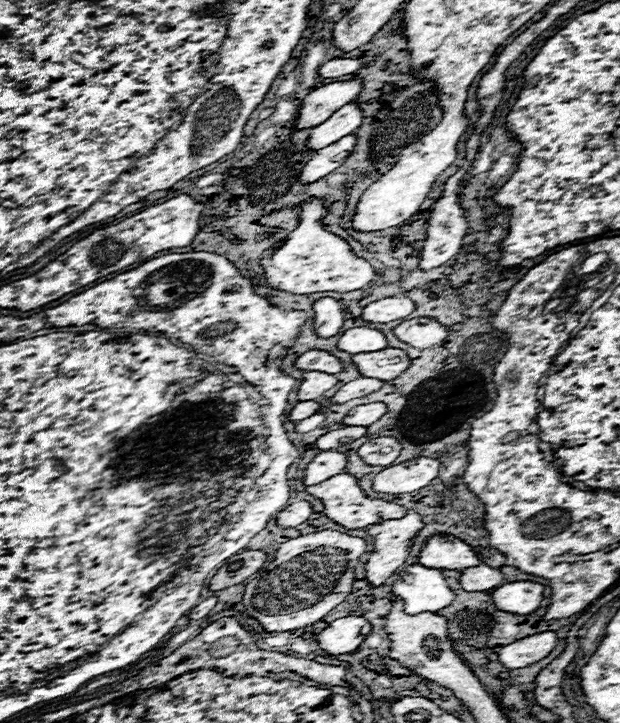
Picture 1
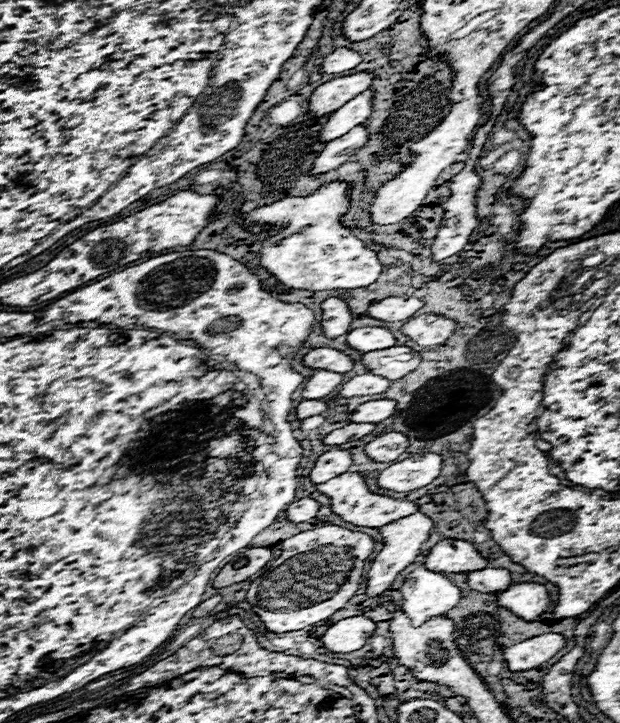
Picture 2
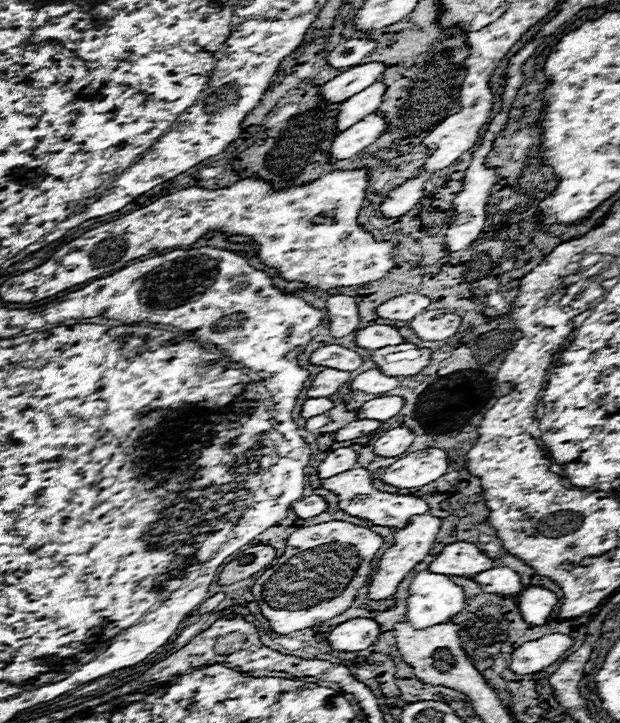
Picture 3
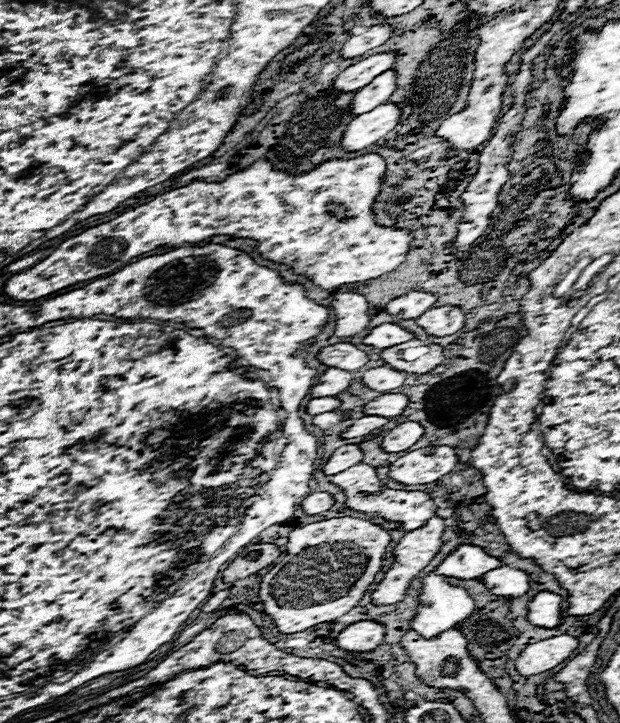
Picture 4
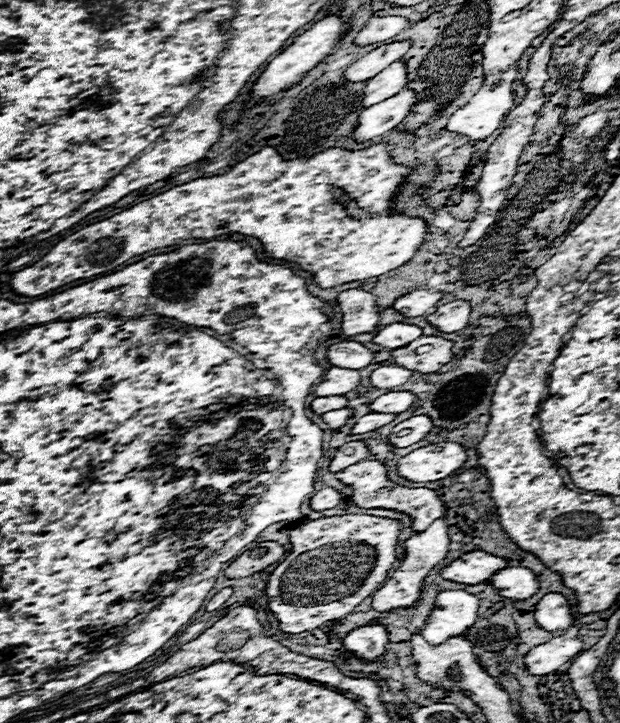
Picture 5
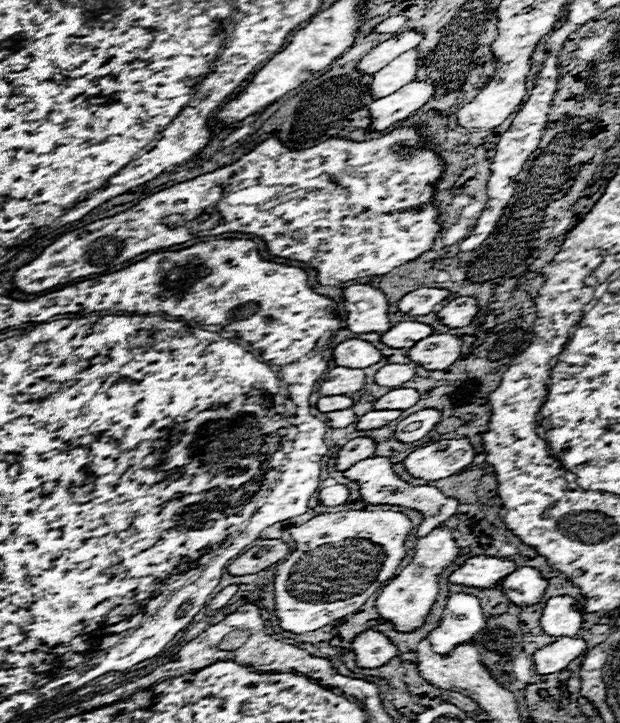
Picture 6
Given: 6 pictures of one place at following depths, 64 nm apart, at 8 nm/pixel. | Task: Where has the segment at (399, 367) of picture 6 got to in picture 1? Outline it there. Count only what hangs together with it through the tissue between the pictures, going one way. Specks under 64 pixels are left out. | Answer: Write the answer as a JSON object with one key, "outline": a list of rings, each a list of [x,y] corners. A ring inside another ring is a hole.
{"outline":[[[360,376],[358,380],[352,380],[348,384],[344,384],[330,400],[332,402],[348,402],[348,400],[354,400],[354,398],[362,398],[362,396],[368,396],[376,390],[380,390],[384,386],[382,380],[378,378],[366,378],[366,376]]]}

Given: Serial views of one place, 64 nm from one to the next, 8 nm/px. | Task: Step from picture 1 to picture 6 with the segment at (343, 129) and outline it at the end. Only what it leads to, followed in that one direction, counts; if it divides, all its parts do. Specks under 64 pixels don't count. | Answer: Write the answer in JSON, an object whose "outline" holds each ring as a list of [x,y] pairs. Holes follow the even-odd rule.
{"outline":[[[412,48],[412,50],[404,52],[402,56],[398,56],[396,60],[392,60],[390,64],[386,64],[382,70],[378,70],[374,74],[372,94],[376,98],[388,96],[390,92],[396,92],[404,84],[412,82],[416,78],[416,72],[418,72],[418,62],[420,62],[418,48]]]}

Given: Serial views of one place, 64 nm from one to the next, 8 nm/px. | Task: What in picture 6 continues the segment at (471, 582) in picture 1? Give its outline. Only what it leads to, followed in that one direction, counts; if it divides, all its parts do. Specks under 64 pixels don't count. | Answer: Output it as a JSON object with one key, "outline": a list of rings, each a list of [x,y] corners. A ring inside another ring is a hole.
{"outline":[[[518,568],[504,582],[500,582],[500,590],[508,596],[510,602],[518,606],[534,606],[544,600],[548,588],[548,580],[536,568]]]}

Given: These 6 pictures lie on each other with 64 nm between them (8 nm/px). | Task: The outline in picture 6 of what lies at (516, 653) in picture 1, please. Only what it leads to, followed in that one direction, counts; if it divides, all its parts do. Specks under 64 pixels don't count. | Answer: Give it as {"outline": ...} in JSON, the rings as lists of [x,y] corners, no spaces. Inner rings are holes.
{"outline":[[[558,638],[554,644],[540,648],[534,654],[534,664],[538,674],[562,672],[572,660],[586,652],[586,642],[582,638]]]}

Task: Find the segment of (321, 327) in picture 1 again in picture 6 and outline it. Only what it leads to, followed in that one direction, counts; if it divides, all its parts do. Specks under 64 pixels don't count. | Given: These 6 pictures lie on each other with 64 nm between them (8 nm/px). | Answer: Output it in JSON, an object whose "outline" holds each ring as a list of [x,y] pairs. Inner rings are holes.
{"outline":[[[356,284],[344,290],[346,310],[348,310],[348,328],[354,334],[364,332],[388,332],[392,324],[388,324],[390,304],[382,290],[370,284]]]}

